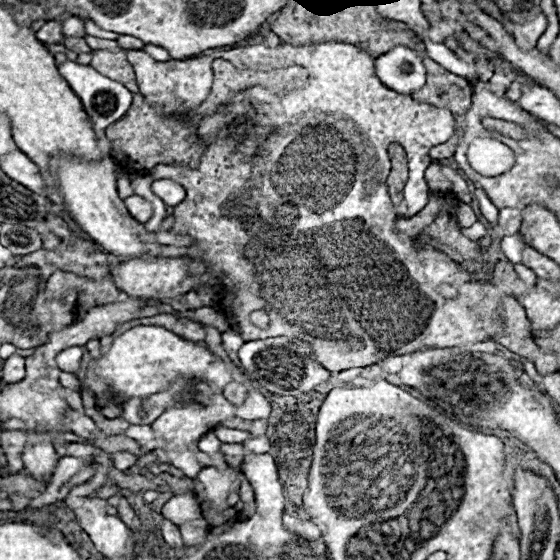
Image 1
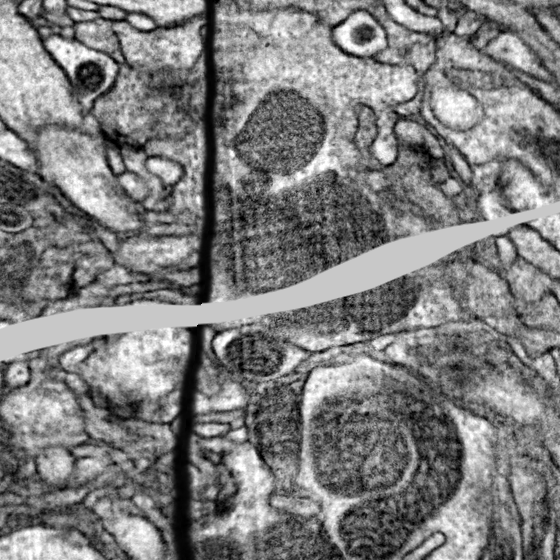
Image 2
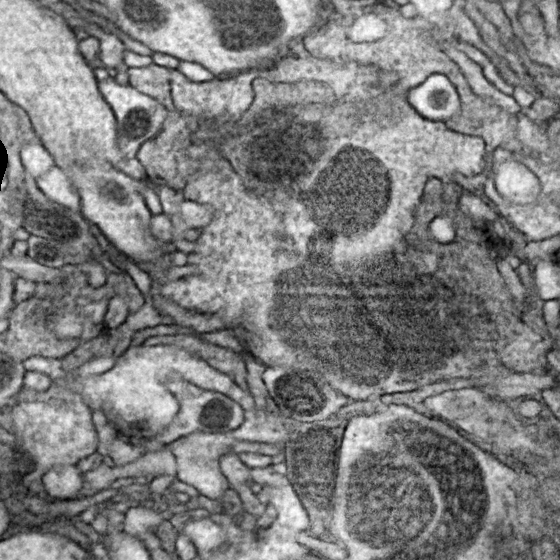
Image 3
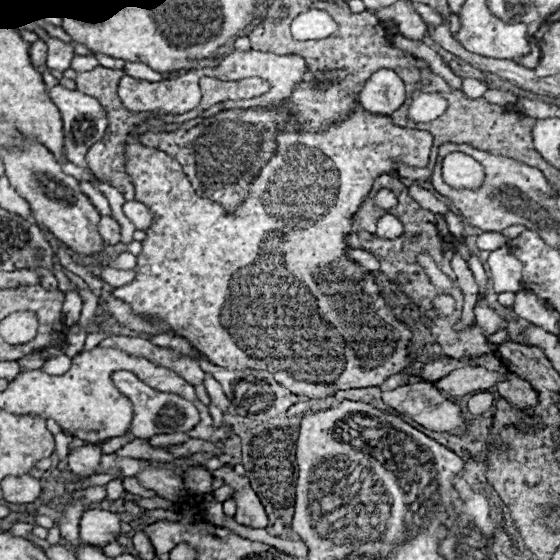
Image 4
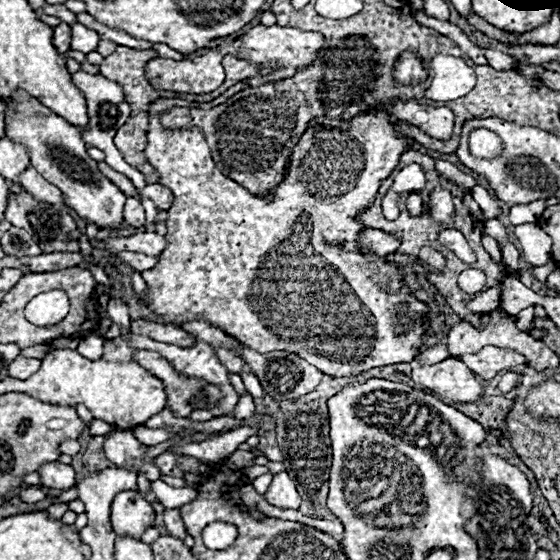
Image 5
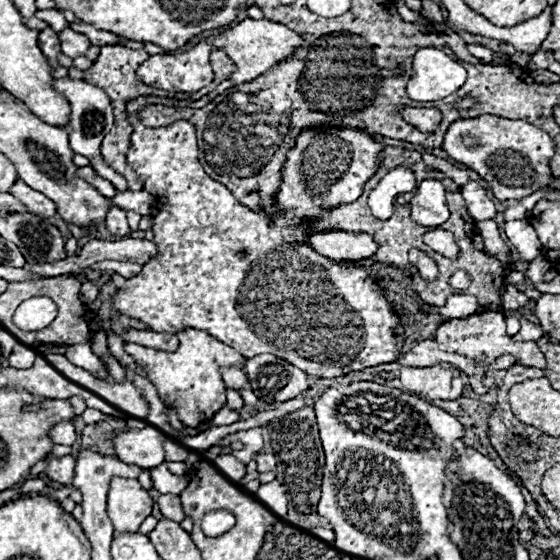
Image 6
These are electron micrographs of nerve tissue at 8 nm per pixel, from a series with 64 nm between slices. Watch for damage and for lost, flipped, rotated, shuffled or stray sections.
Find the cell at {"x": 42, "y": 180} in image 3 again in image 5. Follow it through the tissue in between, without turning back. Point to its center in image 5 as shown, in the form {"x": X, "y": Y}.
{"x": 32, "y": 180}

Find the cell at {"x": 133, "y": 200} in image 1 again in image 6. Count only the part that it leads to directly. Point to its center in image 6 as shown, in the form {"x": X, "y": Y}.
{"x": 117, "y": 221}

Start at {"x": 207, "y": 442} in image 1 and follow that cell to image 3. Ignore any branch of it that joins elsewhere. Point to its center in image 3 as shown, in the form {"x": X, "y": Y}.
{"x": 238, "y": 474}

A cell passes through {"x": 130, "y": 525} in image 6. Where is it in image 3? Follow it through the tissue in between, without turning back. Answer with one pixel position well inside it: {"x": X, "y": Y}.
{"x": 139, "y": 522}

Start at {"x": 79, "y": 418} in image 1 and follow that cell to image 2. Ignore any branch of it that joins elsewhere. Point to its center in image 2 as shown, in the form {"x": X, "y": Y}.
{"x": 106, "y": 430}

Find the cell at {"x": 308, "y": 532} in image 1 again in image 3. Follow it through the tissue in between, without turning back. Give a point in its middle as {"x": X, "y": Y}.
{"x": 330, "y": 551}

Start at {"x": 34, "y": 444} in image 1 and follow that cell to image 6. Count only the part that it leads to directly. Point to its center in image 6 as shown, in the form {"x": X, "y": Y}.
{"x": 61, "y": 470}

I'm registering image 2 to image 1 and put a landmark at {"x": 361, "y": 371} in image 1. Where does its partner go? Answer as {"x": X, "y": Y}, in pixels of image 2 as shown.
{"x": 344, "y": 349}

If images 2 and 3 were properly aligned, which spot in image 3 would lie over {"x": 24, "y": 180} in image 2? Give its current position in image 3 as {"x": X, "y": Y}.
{"x": 66, "y": 217}

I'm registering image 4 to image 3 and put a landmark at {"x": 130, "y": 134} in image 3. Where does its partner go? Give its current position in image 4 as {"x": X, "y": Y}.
{"x": 78, "y": 137}

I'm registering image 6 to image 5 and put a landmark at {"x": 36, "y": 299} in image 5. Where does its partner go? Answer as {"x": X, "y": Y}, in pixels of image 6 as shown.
{"x": 23, "y": 306}

